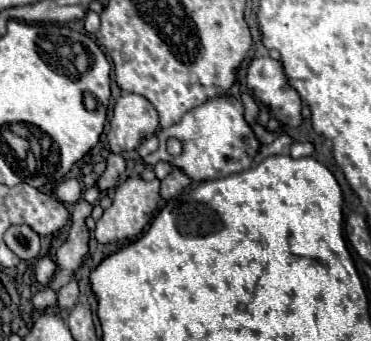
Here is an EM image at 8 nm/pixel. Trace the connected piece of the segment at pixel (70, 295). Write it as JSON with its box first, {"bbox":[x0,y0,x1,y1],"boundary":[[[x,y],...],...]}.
{"bbox":[57,280,79,310],"boundary":[[[71,280],[69,284],[65,284],[59,292],[57,292],[57,306],[59,308],[65,308],[65,310],[71,310],[75,304],[77,304],[77,300],[79,300],[79,288],[77,288],[77,282],[75,280]]]}

